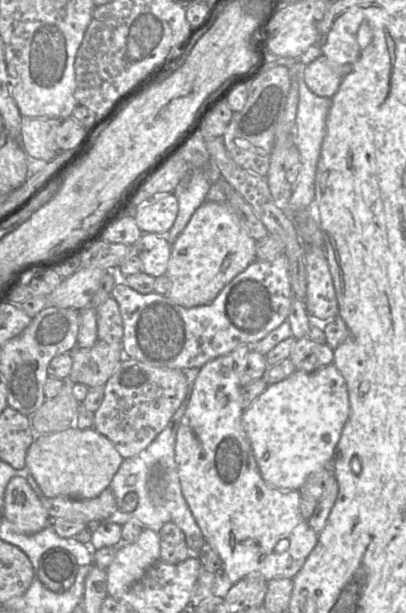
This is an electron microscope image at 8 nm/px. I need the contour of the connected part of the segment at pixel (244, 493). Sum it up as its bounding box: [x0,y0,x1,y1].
[175,345,318,585]

